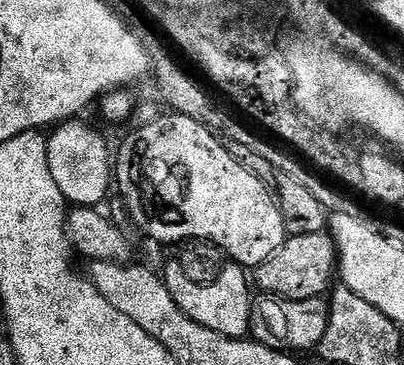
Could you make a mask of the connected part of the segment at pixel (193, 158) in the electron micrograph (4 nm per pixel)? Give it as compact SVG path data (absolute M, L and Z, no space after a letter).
M167 112L147 126L133 129L119 146L113 162L113 178L131 218L151 234L155 242L183 242L186 238L208 238L228 254L232 263L254 268L269 260L289 236L274 196L233 156L226 145L206 126L184 114Z

